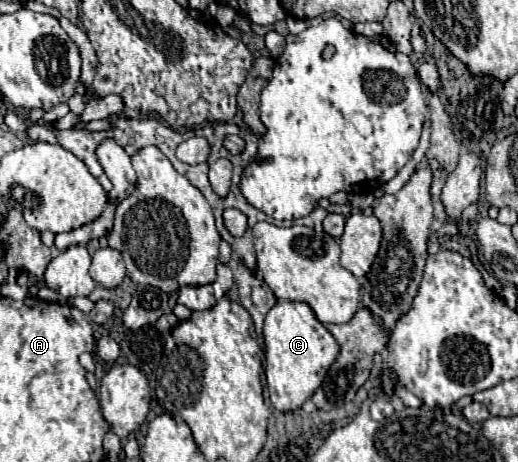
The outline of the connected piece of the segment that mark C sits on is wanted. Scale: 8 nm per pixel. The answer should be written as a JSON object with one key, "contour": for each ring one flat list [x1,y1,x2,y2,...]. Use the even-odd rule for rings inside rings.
{"contour":[[276,302,264,320,264,371,268,380,270,400,280,412,298,410,324,382,328,368,338,356,334,336,314,316,306,302]]}

